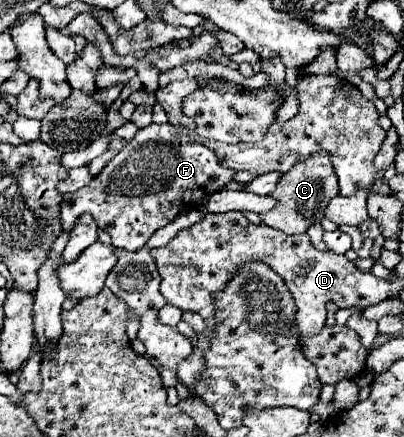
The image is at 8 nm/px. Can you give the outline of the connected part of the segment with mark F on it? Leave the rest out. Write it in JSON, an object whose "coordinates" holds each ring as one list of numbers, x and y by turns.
{"coordinates":[[151,123,149,127,143,127,137,131,133,141,129,141,123,151,83,189,65,193,61,201,61,229,71,231,75,221,83,215,89,213,97,221,101,229,105,229,111,239,113,247,125,249,125,251,139,251,145,247,147,239,167,223,171,223,179,213,193,209,195,201,199,197,205,197,213,191,221,191,227,183,233,181,235,171,223,169,221,163,217,161,217,155,207,149,205,145,191,145,191,139,187,135,185,127,173,127,169,123,165,125,155,125]]}

